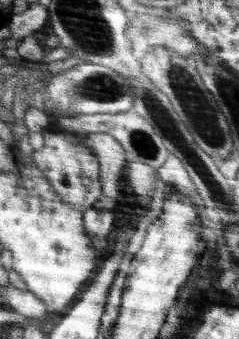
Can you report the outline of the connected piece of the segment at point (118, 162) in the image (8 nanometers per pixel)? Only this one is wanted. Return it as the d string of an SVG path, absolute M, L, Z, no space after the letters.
M102 132L88 133L87 142L100 162L102 194L108 198L116 198L121 190L119 178L128 162L124 148L114 136Z

